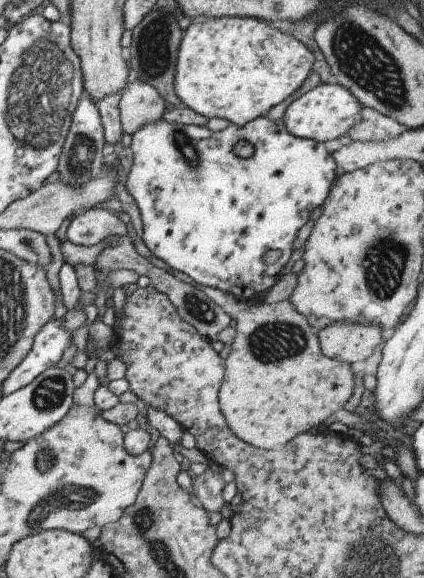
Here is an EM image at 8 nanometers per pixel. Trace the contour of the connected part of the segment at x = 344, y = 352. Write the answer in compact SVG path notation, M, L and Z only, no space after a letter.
M332 321L316 332L323 355L348 364L367 359L383 340L379 324Z

